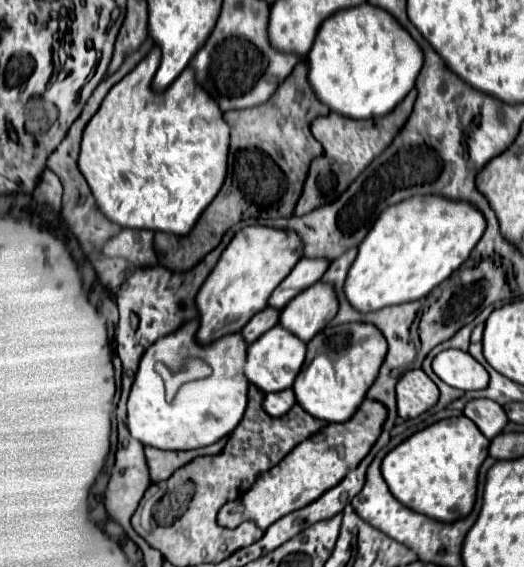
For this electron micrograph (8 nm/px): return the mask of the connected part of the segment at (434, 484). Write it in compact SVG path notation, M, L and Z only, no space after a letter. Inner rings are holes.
M465 415L443 419L417 431L383 459L381 473L395 499L431 519L453 523L467 517L475 505L477 473L487 459L489 439Z

